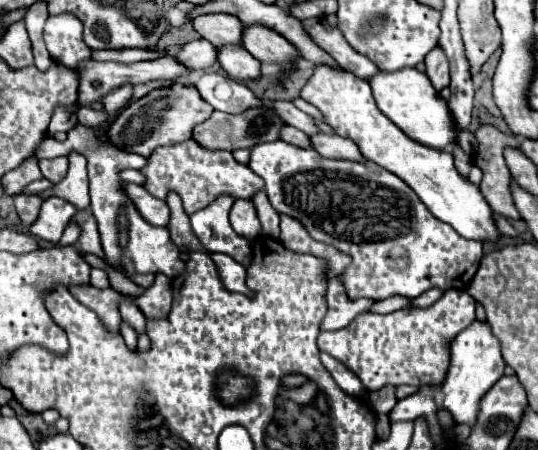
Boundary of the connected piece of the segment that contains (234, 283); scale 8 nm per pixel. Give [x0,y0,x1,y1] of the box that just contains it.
[211,253,248,293]

